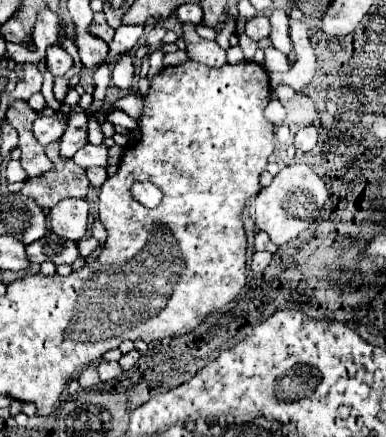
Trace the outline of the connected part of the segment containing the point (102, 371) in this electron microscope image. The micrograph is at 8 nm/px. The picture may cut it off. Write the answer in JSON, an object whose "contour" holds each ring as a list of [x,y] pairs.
{"contour":[[[100,360],[100,364],[98,364],[98,374],[100,374],[100,380],[102,380],[102,382],[108,382],[108,380],[120,376],[120,374],[122,374],[122,368],[118,366],[118,362]]]}

